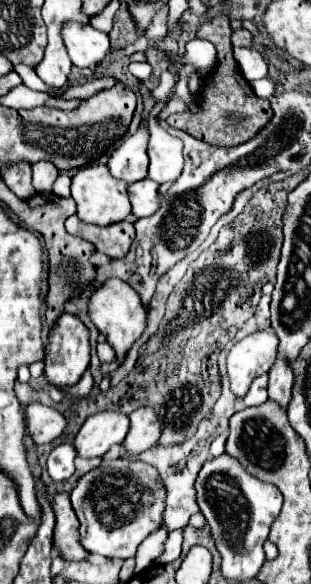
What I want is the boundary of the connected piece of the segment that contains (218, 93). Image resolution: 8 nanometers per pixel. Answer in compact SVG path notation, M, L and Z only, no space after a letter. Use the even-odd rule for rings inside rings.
M197 31L197 37L211 41L217 49L217 59L219 59L211 77L207 81L203 81L203 89L201 89L203 113L197 113L197 115L195 113L175 113L175 115L167 117L167 123L175 129L181 129L181 131L209 143L209 145L217 145L217 147L241 145L241 143L253 139L253 135L257 135L265 127L265 123L269 123L269 119L273 117L271 103L265 99L259 99L253 93L251 85L239 73L237 63L233 59L233 51L231 51L231 41L229 41L231 31ZM227 57L229 57L229 63L227 63ZM229 113L239 113L239 115L245 115L247 119L237 125L229 125L225 121L225 117Z

